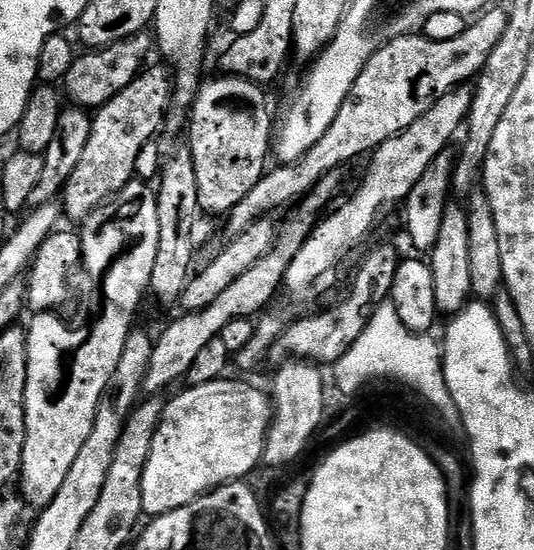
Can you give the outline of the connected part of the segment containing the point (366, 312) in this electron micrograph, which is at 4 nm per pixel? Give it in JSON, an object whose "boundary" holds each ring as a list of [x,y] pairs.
{"boundary":[[[377,246],[360,263],[359,270],[351,281],[351,294],[324,313],[303,317],[296,325],[288,324],[283,334],[273,343],[273,347],[269,347],[265,358],[266,364],[278,367],[286,365],[288,361],[310,361],[312,365],[320,367],[334,367],[341,359],[341,355],[345,355],[345,351],[349,351],[353,343],[361,339],[361,331],[365,331],[369,319],[375,314],[375,307],[390,298],[400,260],[401,254],[393,246]]]}

